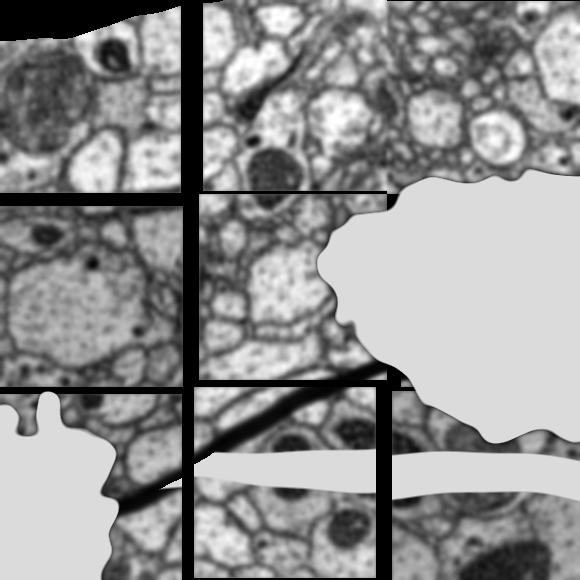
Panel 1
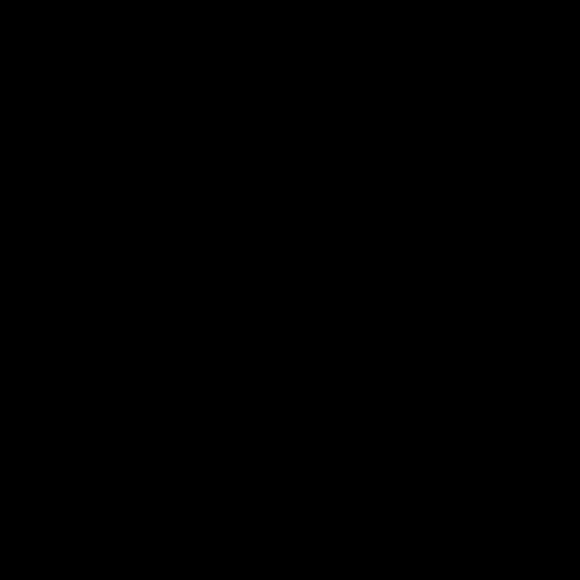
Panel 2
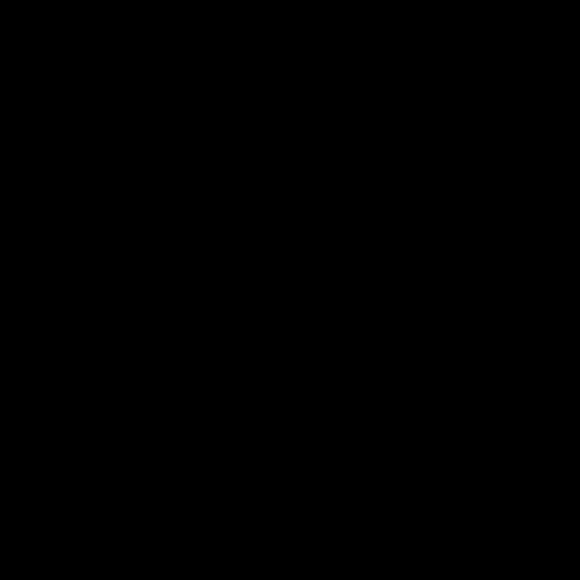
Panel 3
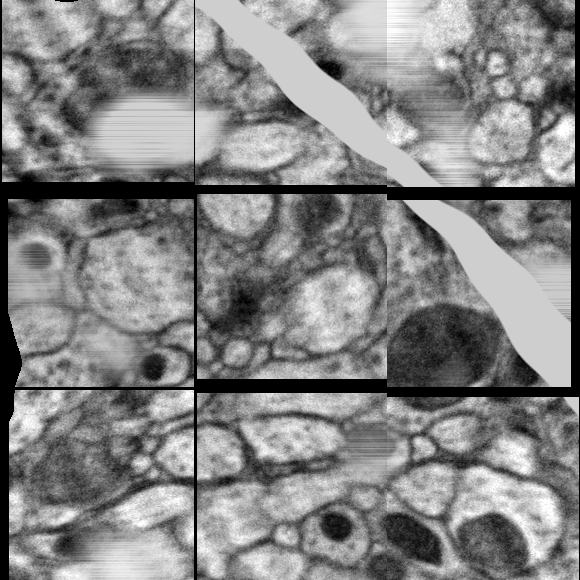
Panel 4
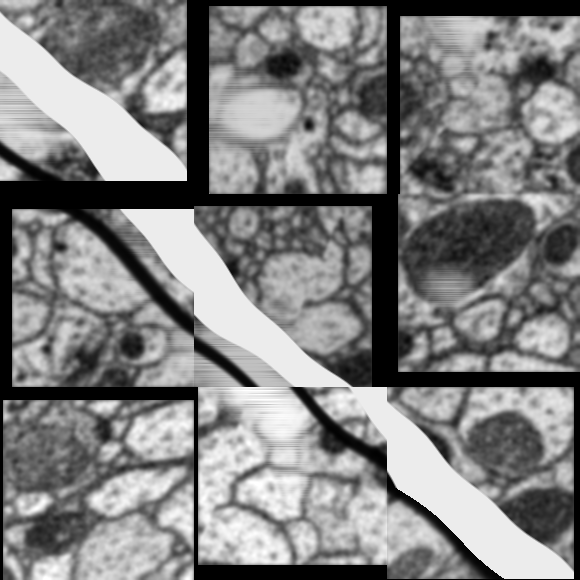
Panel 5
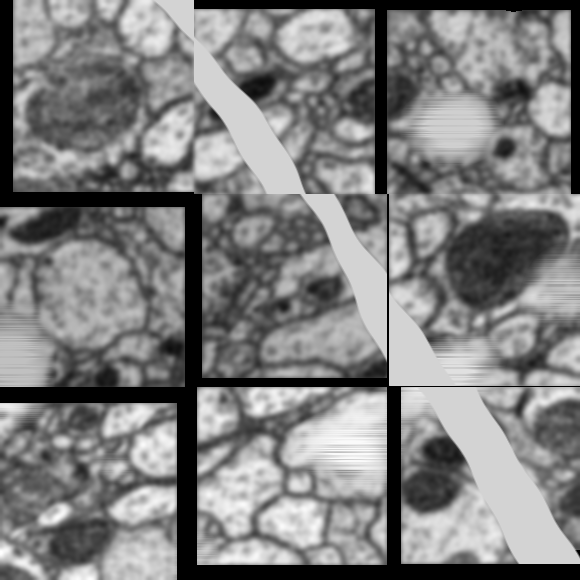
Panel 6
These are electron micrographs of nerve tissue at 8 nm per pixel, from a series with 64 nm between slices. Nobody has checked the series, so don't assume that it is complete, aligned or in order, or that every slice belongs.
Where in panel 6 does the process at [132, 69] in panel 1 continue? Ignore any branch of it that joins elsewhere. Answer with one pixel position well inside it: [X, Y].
[148, 22]

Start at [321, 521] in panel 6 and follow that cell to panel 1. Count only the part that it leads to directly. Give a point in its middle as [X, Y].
[213, 532]

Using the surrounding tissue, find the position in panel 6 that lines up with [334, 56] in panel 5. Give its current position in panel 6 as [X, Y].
[321, 68]

